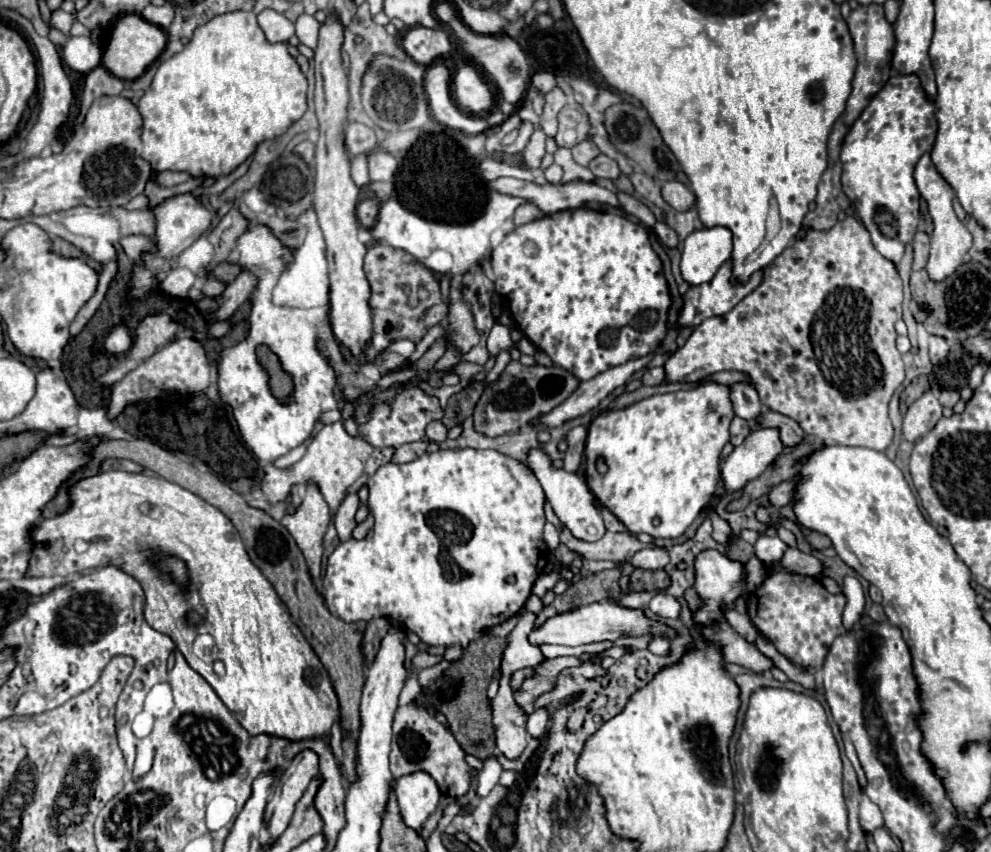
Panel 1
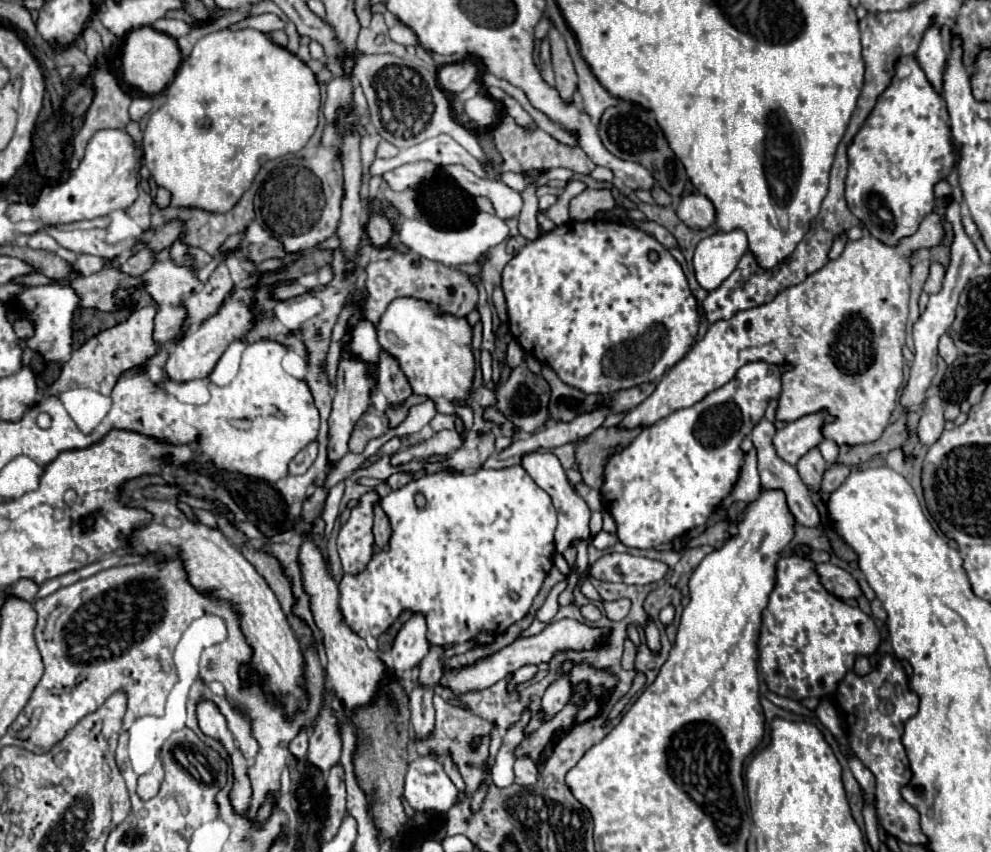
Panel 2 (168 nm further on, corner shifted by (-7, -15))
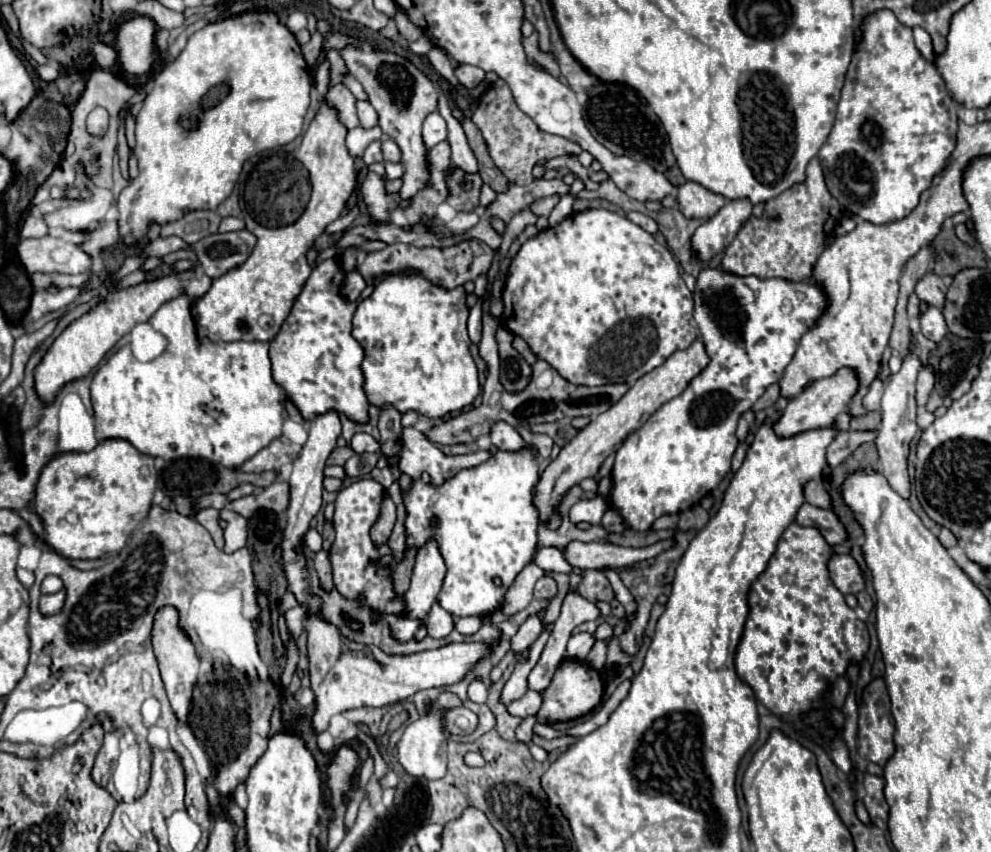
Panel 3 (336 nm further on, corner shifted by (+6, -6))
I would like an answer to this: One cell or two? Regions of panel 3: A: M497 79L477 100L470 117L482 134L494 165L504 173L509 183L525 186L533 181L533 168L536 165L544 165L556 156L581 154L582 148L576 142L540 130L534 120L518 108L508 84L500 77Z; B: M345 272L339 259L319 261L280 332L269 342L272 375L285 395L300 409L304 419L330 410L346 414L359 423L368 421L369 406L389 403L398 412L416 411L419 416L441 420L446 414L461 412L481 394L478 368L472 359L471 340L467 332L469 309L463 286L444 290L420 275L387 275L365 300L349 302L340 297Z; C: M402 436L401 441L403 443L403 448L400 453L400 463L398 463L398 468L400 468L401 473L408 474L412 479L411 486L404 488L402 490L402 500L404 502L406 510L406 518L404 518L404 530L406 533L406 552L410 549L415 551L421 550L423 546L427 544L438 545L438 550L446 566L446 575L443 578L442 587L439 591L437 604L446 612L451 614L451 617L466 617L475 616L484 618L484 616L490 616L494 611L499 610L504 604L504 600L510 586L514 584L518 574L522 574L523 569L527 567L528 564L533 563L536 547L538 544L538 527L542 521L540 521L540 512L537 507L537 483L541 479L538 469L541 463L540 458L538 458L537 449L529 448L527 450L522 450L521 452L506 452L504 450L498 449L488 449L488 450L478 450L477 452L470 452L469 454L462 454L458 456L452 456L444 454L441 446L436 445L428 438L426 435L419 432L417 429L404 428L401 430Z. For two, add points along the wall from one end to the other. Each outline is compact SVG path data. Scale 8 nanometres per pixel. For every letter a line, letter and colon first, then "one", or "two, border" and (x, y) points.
A: one
B: two, border (357, 302), (351, 320), (351, 334), (363, 349), (361, 370), (370, 403)
C: two, border (492, 450), (486, 461), (460, 469), (439, 484), (433, 483), (426, 472), (413, 479)

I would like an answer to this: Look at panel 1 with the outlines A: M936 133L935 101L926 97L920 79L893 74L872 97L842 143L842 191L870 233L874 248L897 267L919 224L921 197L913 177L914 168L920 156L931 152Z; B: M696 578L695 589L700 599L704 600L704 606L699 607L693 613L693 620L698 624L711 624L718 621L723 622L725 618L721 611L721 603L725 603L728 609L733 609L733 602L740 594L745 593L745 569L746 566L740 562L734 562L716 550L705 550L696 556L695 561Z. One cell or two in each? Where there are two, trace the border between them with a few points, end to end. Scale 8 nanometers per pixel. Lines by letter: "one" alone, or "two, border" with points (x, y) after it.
A: one
B: one

